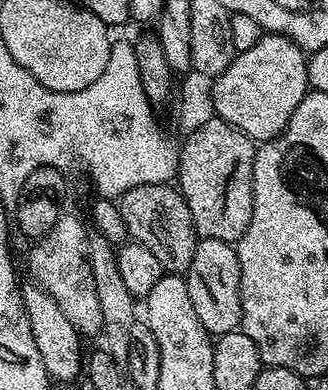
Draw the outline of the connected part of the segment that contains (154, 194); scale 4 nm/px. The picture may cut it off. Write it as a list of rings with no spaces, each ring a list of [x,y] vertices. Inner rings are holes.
[[[148,183],[147,186],[133,187],[118,199],[117,205],[130,237],[151,250],[164,273],[188,273],[199,237],[190,207],[174,185]]]

